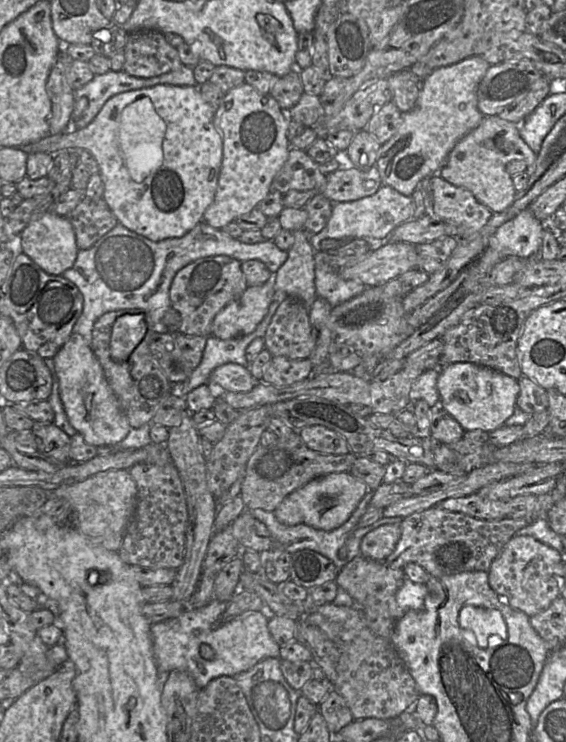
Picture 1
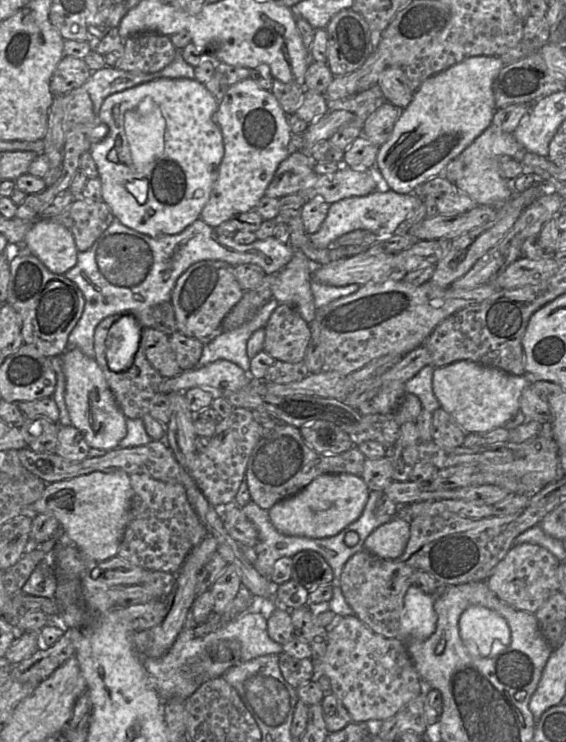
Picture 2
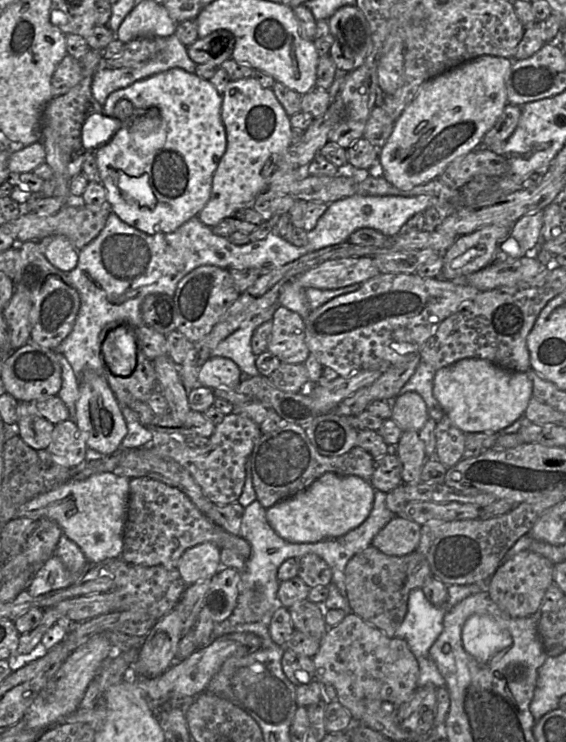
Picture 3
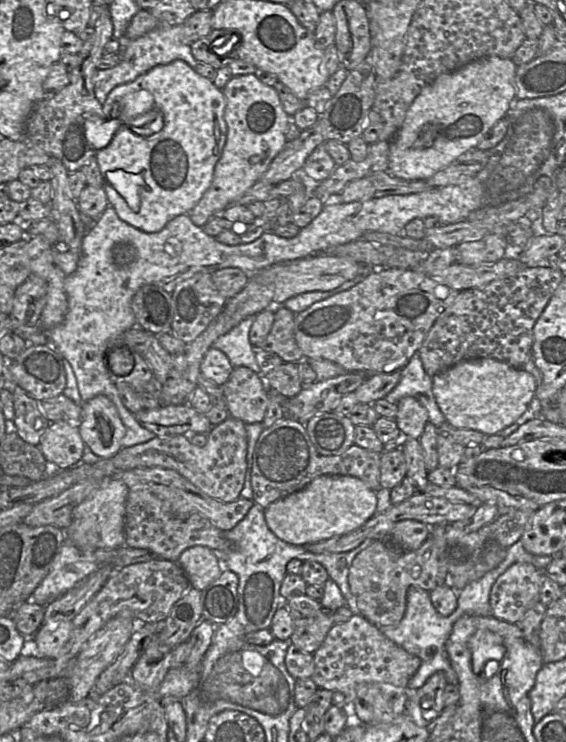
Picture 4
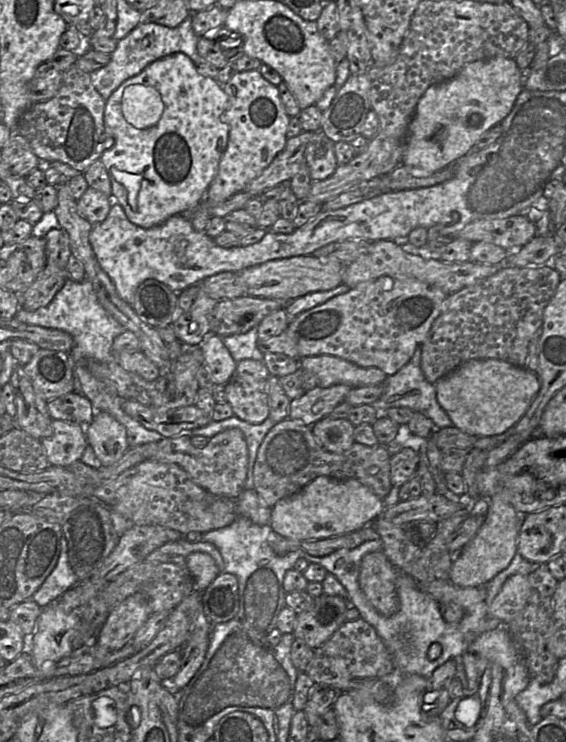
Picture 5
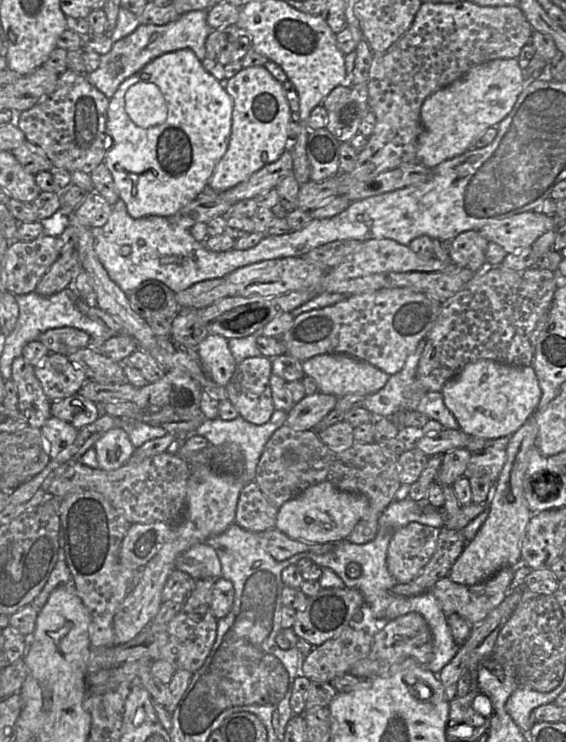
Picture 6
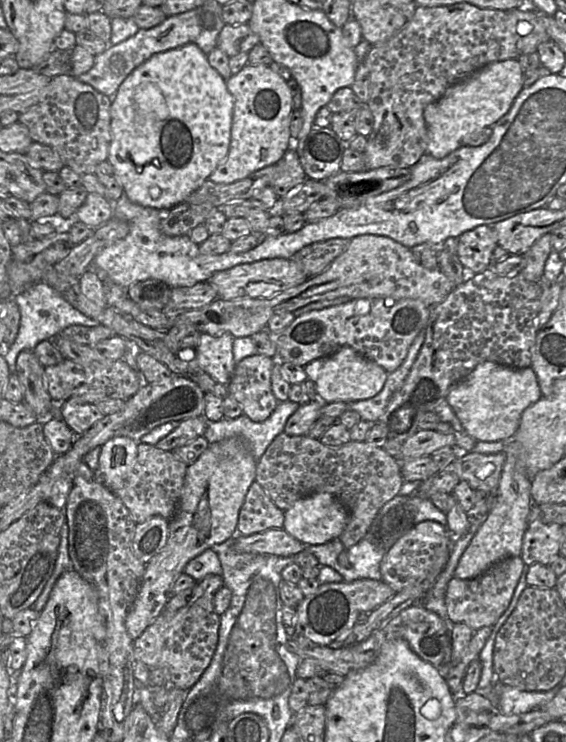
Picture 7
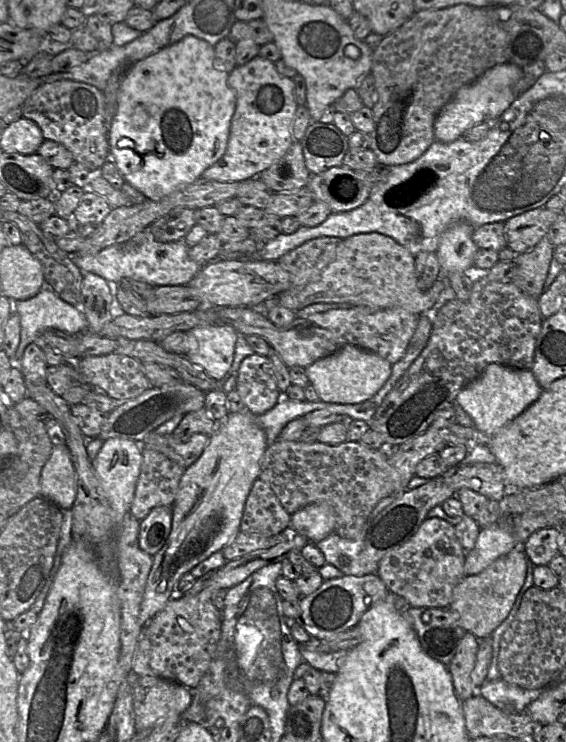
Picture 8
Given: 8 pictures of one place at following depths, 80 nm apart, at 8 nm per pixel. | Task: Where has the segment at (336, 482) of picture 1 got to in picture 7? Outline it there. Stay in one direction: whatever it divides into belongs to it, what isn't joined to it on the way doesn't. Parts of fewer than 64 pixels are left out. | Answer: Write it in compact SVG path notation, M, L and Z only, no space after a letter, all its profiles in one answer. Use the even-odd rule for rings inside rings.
M322 492L303 497L284 511L283 529L307 546L339 538L348 522L348 512L332 494Z

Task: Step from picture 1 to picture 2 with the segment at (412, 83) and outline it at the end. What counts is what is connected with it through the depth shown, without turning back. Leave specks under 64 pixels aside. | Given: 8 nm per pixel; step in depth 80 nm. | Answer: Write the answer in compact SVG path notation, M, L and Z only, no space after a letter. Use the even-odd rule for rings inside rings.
M391 66L380 75L377 84L381 88L387 102L399 109L406 108L411 102L414 91L404 72L404 68Z

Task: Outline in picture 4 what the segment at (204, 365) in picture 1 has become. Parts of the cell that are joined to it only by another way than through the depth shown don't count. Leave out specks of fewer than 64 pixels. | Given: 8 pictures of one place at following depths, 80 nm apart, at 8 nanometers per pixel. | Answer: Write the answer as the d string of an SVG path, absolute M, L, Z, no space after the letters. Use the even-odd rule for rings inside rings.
M254 317L243 320L228 333L220 336L213 346L224 352L233 367L246 366L259 374L260 367L256 361L256 349L249 340L249 333Z

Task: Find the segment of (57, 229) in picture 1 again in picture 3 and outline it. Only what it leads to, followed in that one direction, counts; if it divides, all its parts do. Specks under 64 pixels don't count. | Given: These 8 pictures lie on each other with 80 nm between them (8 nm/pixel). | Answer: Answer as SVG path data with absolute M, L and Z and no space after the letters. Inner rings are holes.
M61 235L48 236L39 241L41 252L57 269L69 272L78 262L78 250L70 241Z

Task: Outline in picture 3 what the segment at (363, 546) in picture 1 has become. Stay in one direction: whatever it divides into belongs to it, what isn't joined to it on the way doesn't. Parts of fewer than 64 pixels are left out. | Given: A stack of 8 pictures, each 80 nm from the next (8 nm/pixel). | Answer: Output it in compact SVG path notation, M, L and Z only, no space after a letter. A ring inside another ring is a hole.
M395 516L375 535L371 545L389 556L405 556L416 551L420 538L420 524Z

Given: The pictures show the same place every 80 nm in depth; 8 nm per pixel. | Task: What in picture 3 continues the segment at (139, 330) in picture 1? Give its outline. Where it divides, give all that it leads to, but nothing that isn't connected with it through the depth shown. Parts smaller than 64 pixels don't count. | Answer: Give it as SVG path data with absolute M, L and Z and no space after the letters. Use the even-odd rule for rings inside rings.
M126 324L110 330L101 346L108 369L116 376L128 376L136 367L137 342L134 328Z

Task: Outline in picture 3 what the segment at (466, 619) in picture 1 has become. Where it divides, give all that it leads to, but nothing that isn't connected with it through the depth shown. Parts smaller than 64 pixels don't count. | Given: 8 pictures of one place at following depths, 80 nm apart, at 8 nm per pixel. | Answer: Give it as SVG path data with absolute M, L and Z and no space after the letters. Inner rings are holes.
M473 614L463 626L462 642L468 653L485 664L499 660L512 645L512 637L491 616Z

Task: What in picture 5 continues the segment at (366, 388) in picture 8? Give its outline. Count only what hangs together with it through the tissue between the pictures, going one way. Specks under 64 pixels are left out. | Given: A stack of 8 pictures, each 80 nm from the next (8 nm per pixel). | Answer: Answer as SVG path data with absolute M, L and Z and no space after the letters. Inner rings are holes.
M317 355L300 358L300 368L312 372L317 378L317 386L326 388L336 384L346 384L352 388L383 383L388 375L377 367L361 367L333 355Z

